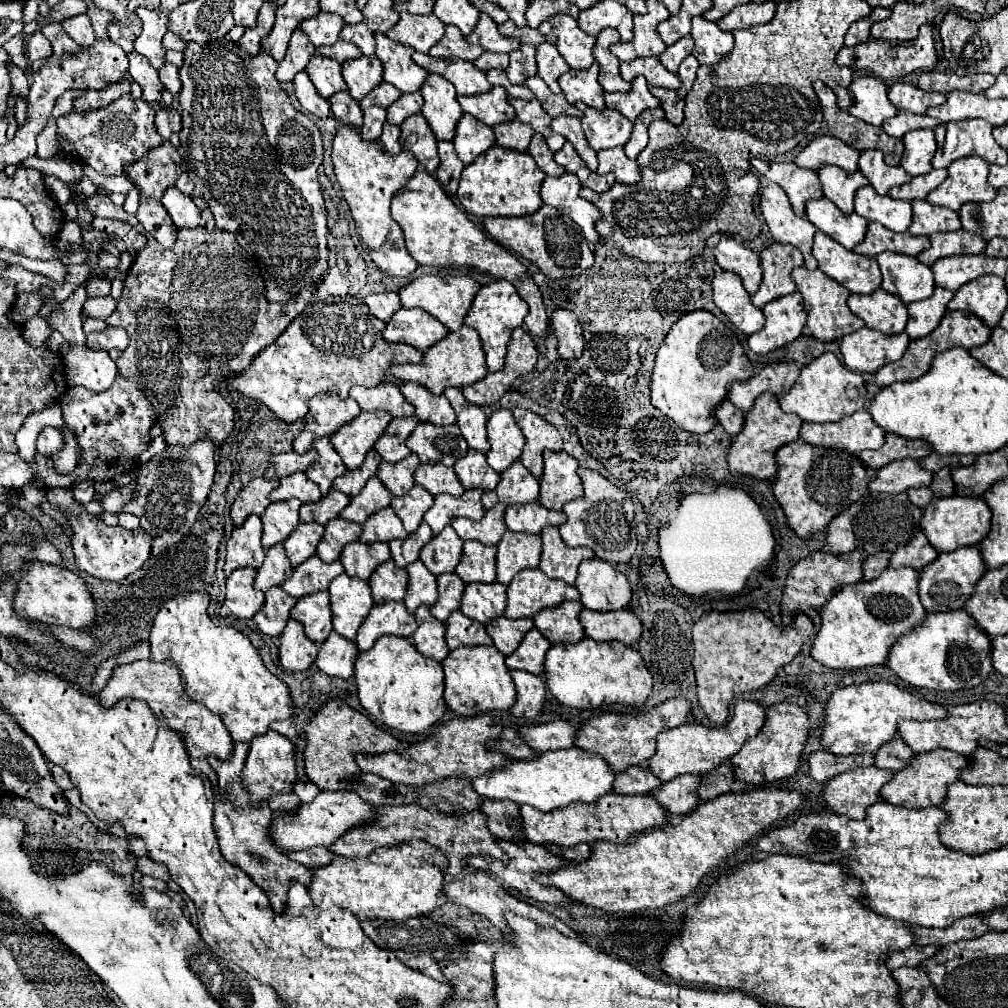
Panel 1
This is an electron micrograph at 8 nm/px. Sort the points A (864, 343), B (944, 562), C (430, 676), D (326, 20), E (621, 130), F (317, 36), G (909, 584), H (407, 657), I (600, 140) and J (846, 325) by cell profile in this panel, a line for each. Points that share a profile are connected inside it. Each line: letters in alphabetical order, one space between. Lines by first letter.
A
B
C H
D F
E I
G
J

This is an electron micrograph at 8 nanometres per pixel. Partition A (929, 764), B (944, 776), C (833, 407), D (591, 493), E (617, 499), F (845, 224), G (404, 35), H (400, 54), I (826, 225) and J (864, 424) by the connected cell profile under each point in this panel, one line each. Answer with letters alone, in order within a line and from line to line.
A B
C
D E
F I
G
H
J

